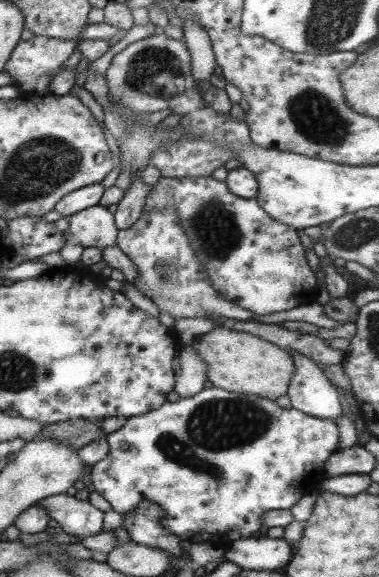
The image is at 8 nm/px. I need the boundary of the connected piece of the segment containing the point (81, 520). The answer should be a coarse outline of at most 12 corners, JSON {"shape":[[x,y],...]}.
{"shape":[[63,493],[35,503],[82,539],[102,530],[103,512]]}

